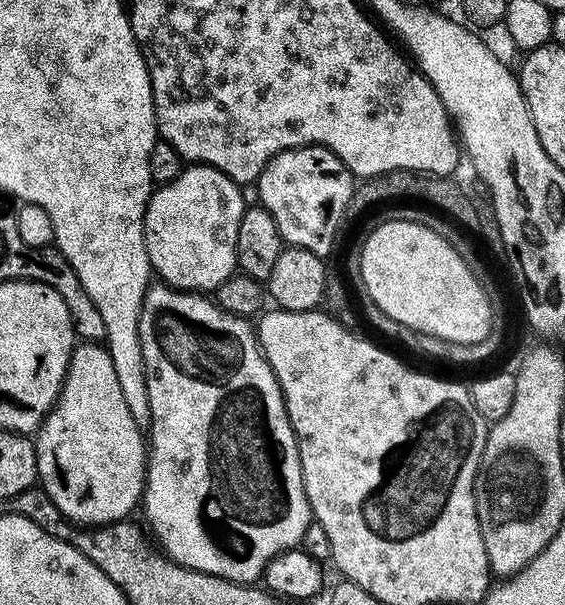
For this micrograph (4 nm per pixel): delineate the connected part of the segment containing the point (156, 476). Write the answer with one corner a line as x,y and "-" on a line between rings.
155,282
148,287
141,306
139,341
147,371
149,402
151,403
149,459
141,501
141,513
143,512
148,524
146,527
149,532
149,527
151,527
150,535
157,541
158,547
170,560
176,560
181,566
205,574
220,576
238,584
255,584
258,581
258,576
260,579
266,573
267,564
274,556
298,549
302,545
307,527
313,521
311,507
305,494
305,482
301,474
301,458
295,431
292,430
289,422
289,414
279,379
275,377
275,371
269,366
266,356
263,355
256,329
248,317
235,316
233,313
226,312
225,309
217,305
210,295
181,292
162,282

